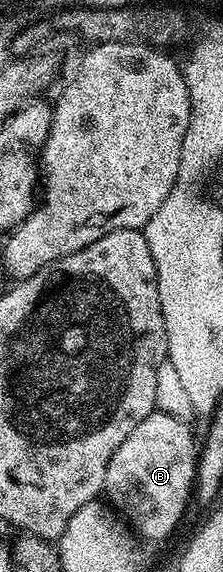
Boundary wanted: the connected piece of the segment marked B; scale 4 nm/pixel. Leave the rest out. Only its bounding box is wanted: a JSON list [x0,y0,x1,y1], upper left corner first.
[104,411,198,537]

